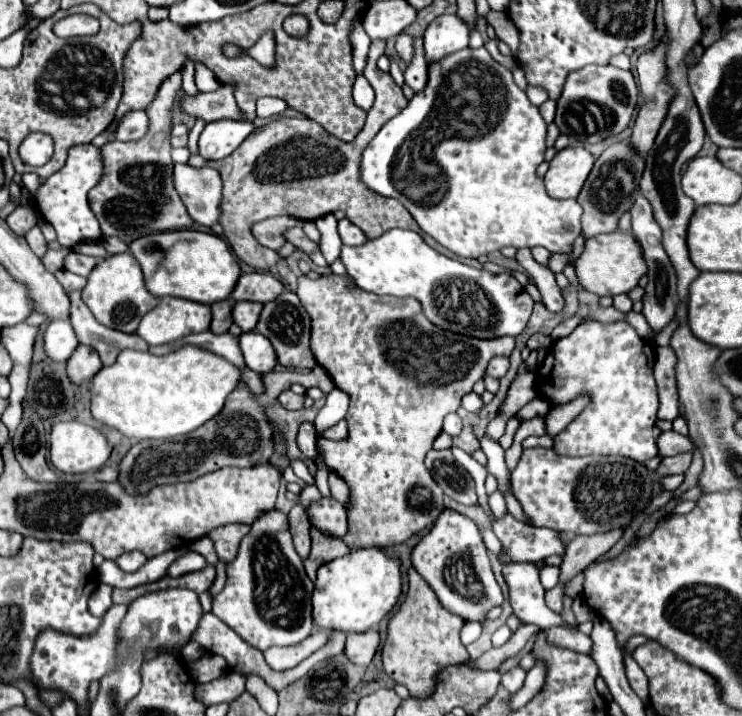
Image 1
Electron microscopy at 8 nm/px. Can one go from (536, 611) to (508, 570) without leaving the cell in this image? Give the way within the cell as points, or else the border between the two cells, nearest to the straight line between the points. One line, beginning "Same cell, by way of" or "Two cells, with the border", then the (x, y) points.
Same cell, by way of (519, 575)

